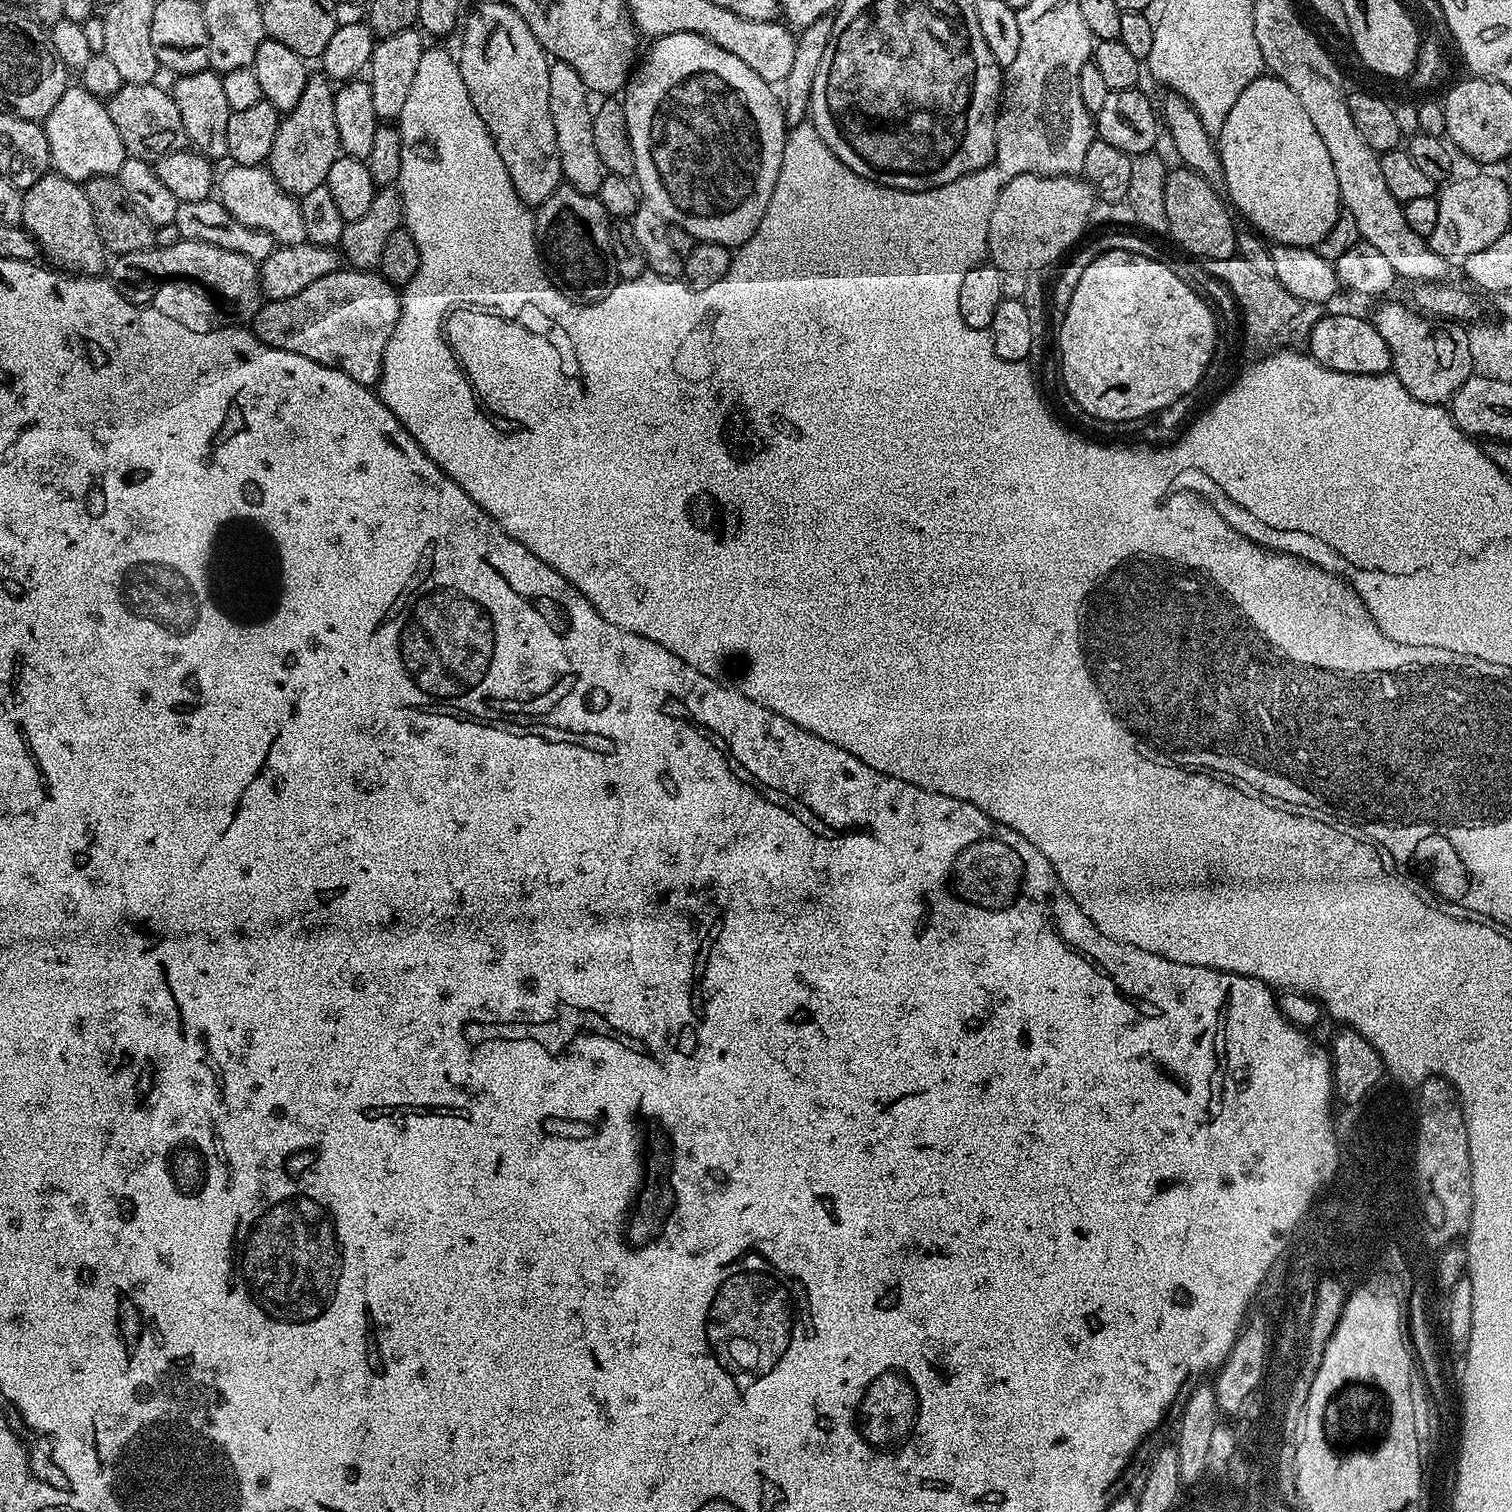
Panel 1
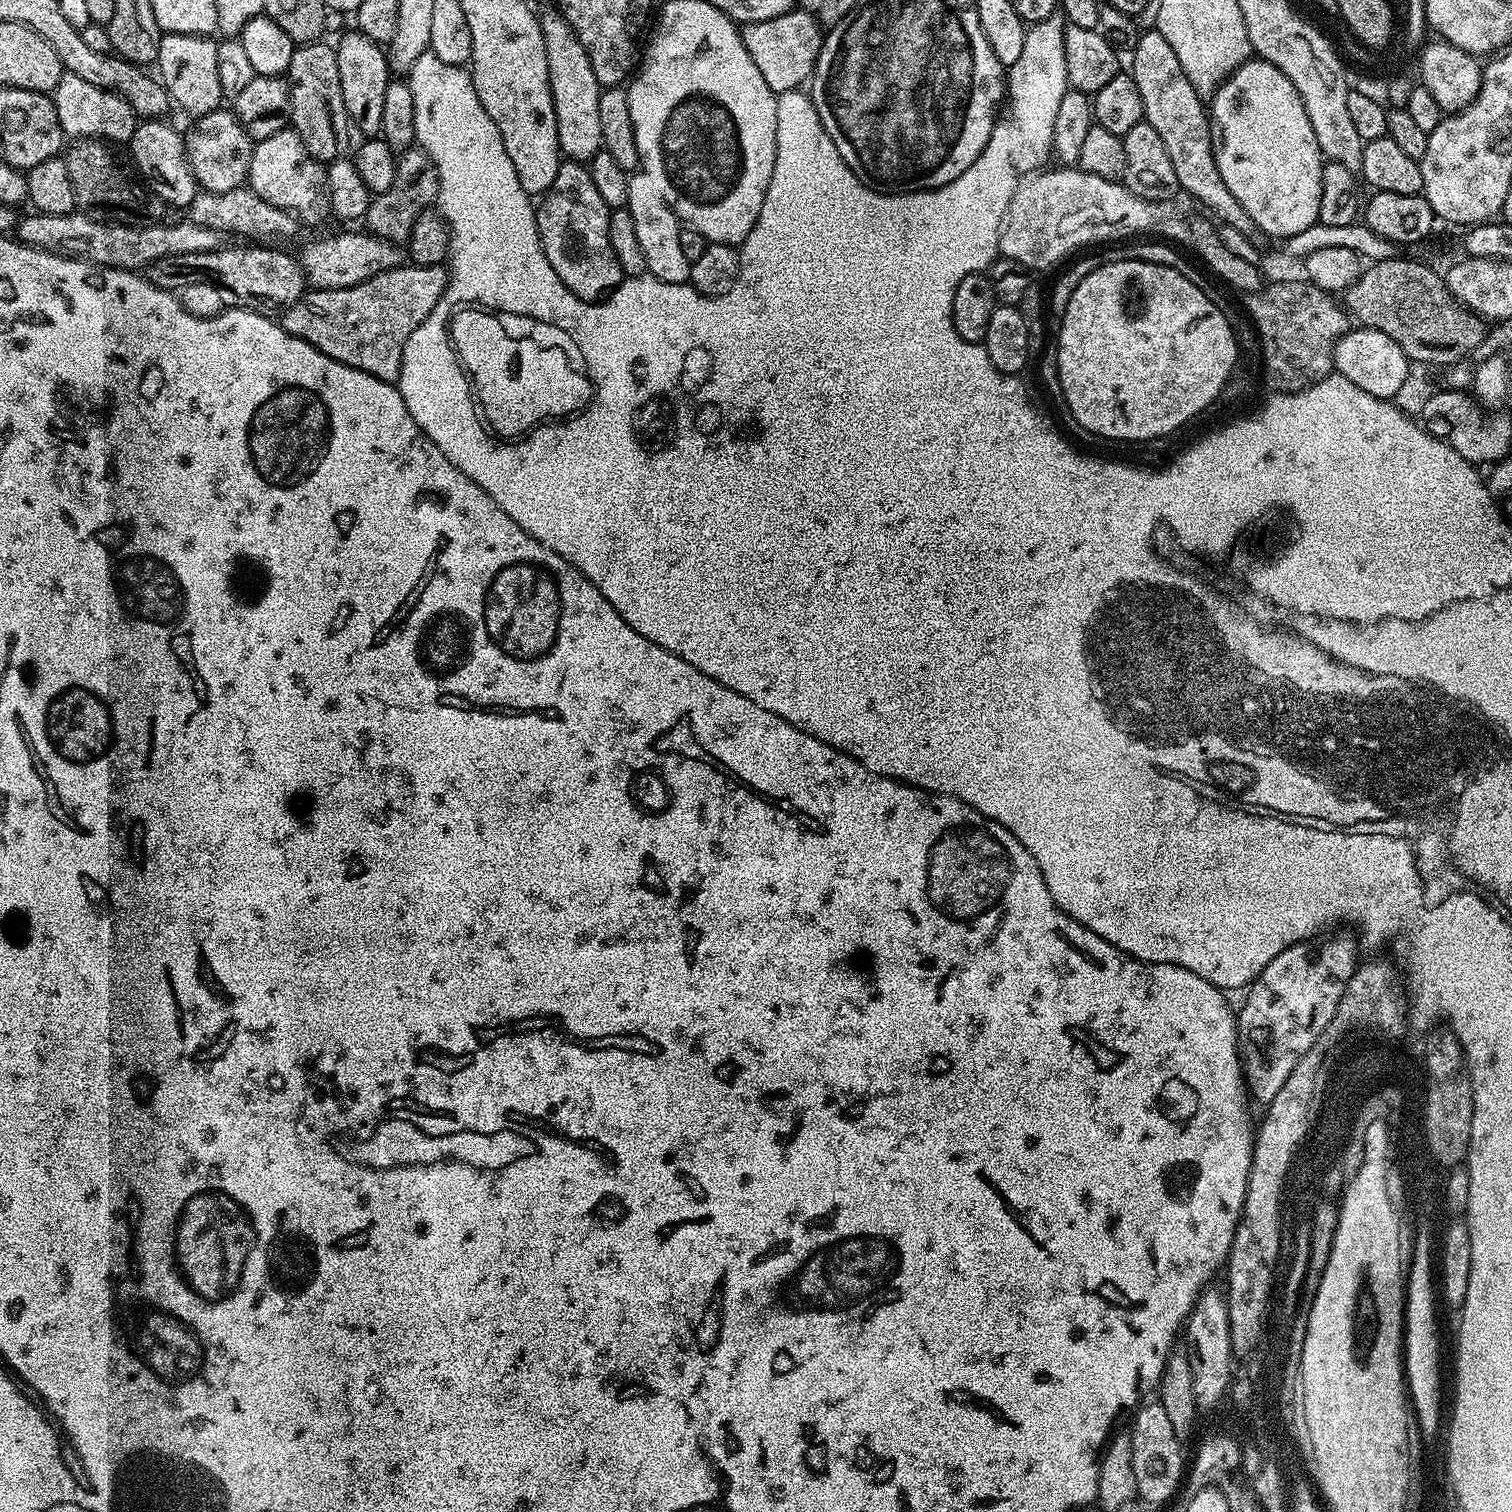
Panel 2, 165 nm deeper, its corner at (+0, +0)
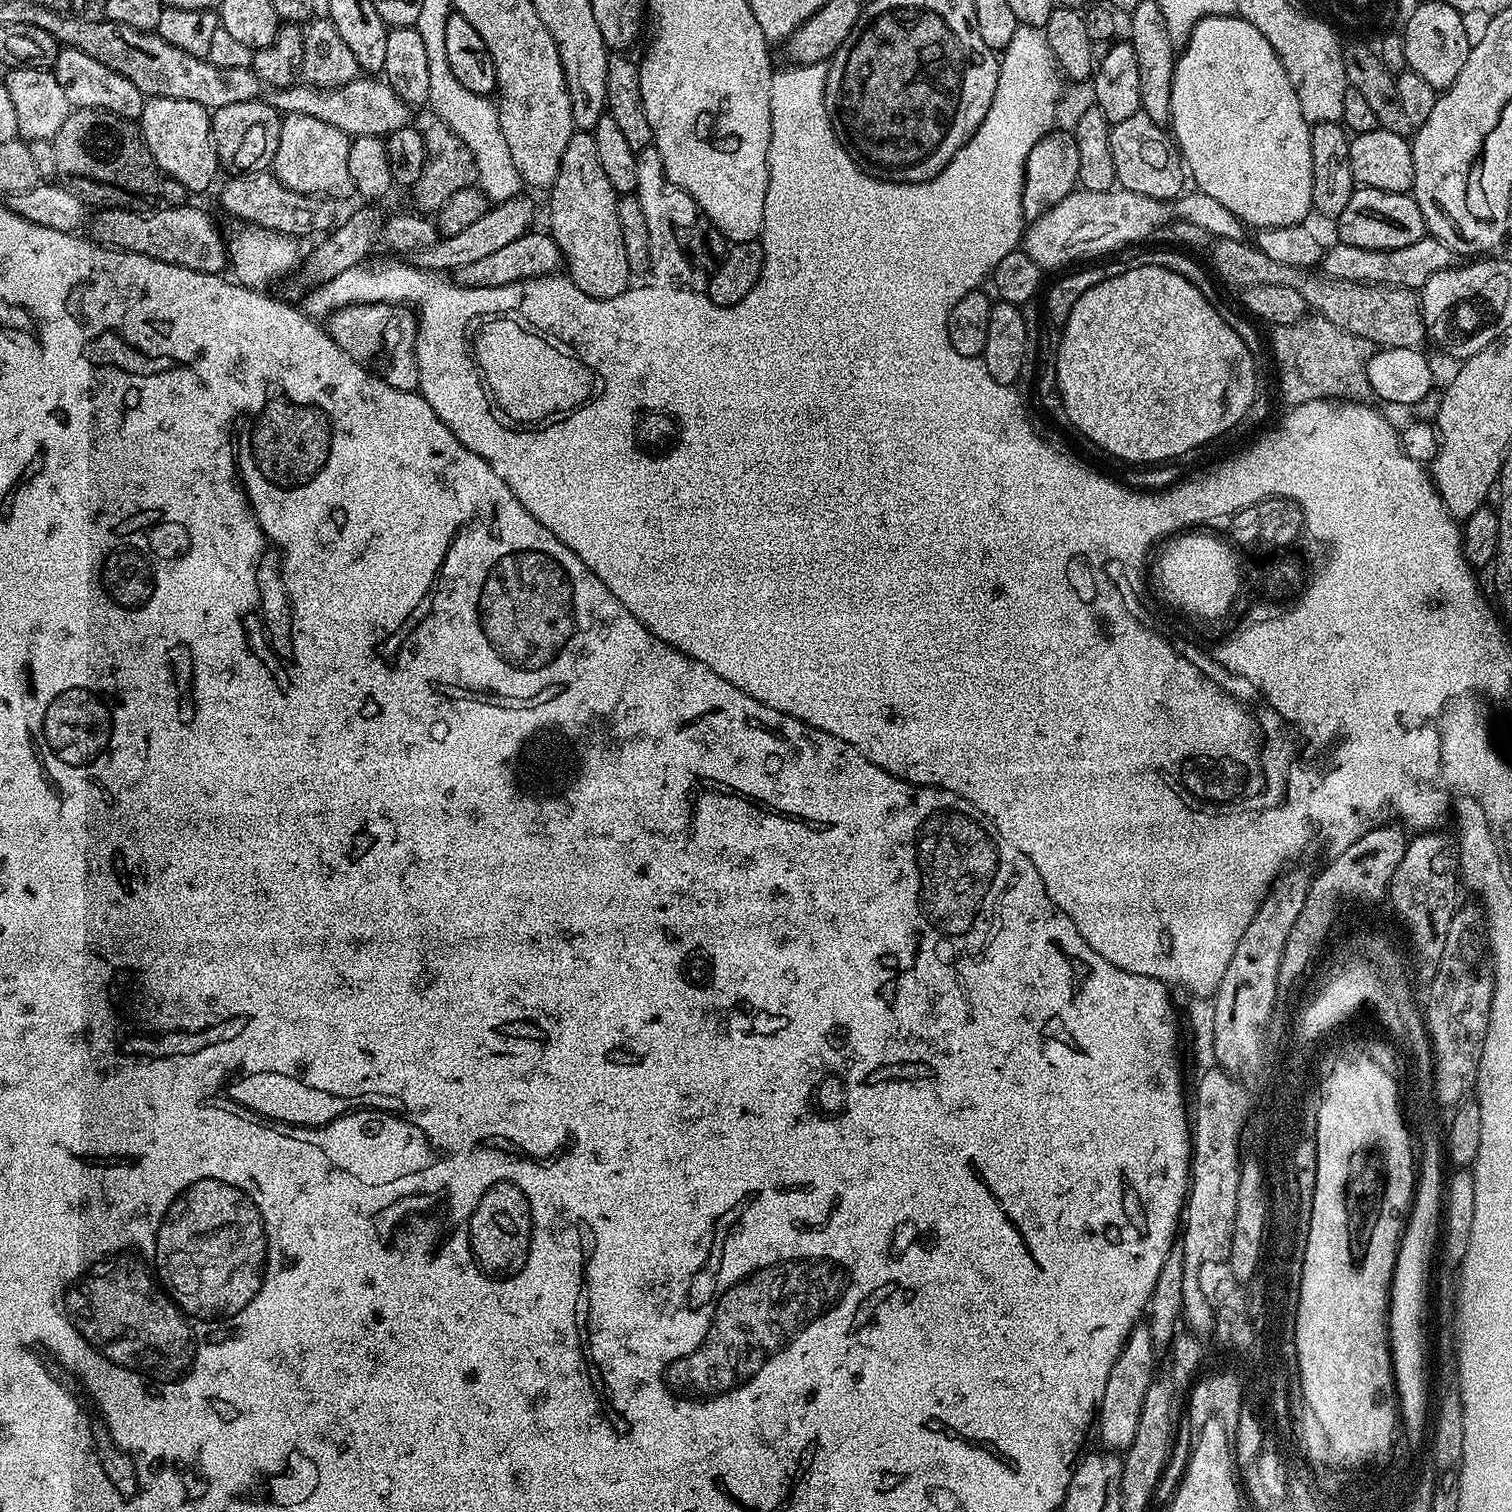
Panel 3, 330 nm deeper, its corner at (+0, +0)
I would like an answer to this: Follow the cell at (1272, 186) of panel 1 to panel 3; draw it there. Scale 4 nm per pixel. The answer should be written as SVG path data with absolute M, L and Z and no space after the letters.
M1240 15L1230 16L1207 16L1202 18L1194 26L1194 30L1188 35L1182 51L1176 58L1176 69L1174 70L1174 82L1170 90L1170 135L1176 141L1177 148L1180 149L1180 159L1190 177L1199 191L1210 194L1217 202L1222 202L1226 210L1230 210L1239 220L1243 220L1245 225L1253 229L1263 230L1265 228L1281 228L1291 224L1304 224L1307 221L1309 212L1313 211L1312 206L1312 167L1310 166L1310 125L1306 118L1302 118L1302 106L1298 106L1298 94L1278 58L1274 54L1274 46L1262 38L1262 33L1258 26L1243 20Z

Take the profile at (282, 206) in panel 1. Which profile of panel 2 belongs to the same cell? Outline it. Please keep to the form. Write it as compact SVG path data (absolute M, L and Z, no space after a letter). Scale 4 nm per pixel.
M291 126L270 134L270 138L255 141L246 184L258 198L270 202L270 206L292 213L301 225L320 224L332 216L325 165L311 156Z

